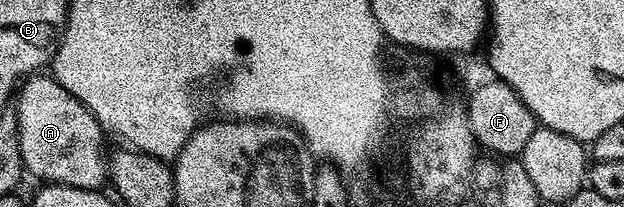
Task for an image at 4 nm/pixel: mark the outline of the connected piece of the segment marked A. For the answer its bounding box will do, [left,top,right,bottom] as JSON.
[16,73,108,191]

